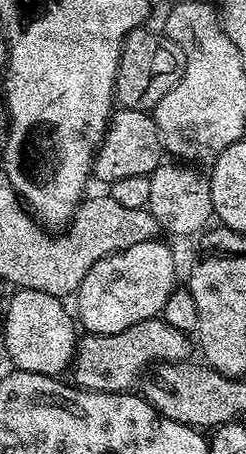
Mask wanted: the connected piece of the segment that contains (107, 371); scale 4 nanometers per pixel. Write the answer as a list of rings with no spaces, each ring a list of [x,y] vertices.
[[[162,317],[138,321],[138,325],[130,325],[130,329],[122,329],[122,333],[85,334],[77,342],[76,358],[72,360],[70,368],[70,379],[75,386],[83,387],[86,391],[128,393],[135,388],[132,386],[136,382],[141,382],[145,374],[144,367],[185,362],[191,356],[188,355],[191,351],[194,351],[194,343],[189,332],[174,329],[174,325],[170,325]]]

